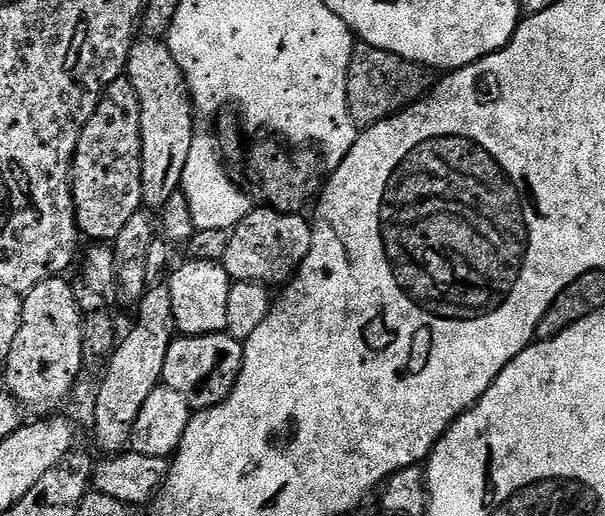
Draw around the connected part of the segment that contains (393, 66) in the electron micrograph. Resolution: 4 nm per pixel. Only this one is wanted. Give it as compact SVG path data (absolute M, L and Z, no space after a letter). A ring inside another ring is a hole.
M365 43L355 44L354 54L348 63L346 98L348 111L359 127L375 125L388 119L409 105L415 105L432 88L431 70L425 65L404 59L395 53L377 49Z

